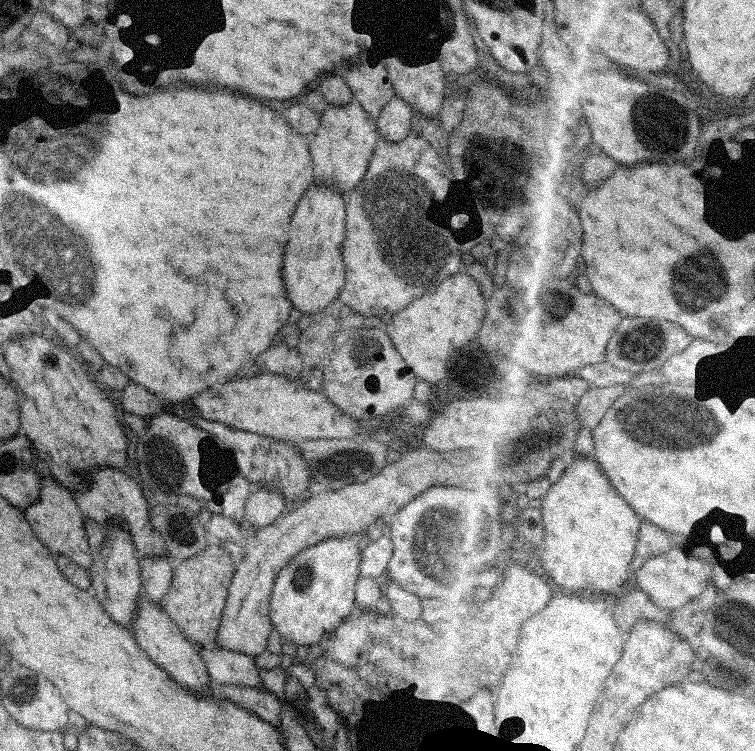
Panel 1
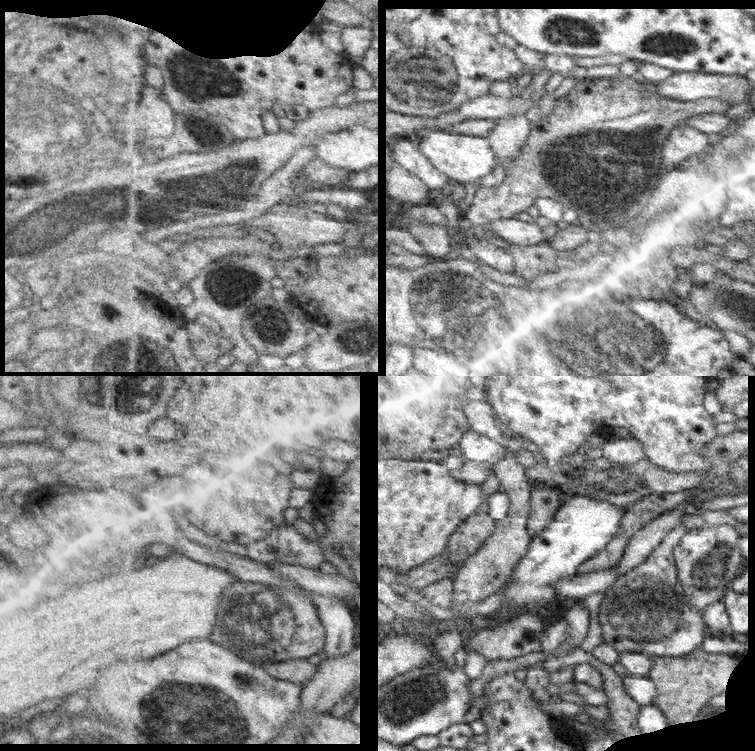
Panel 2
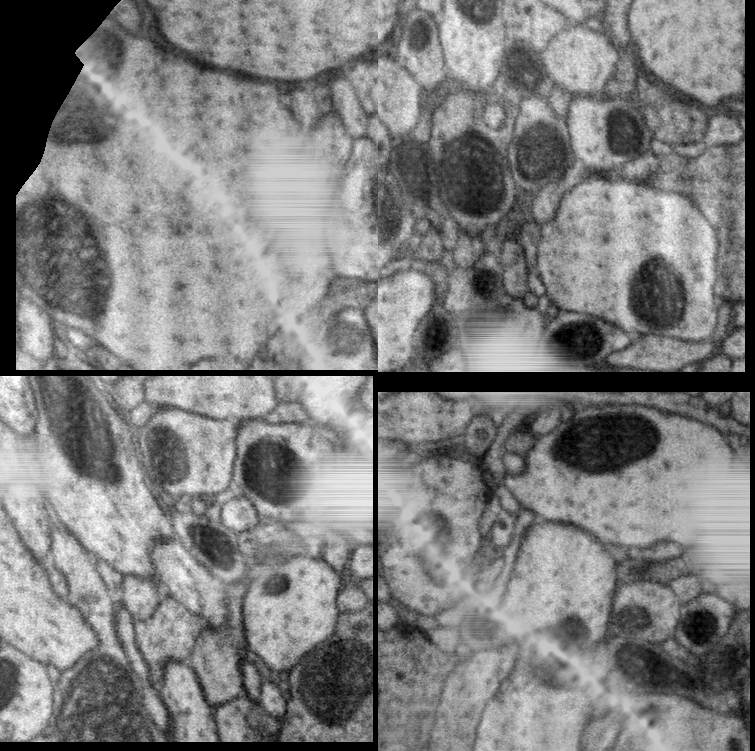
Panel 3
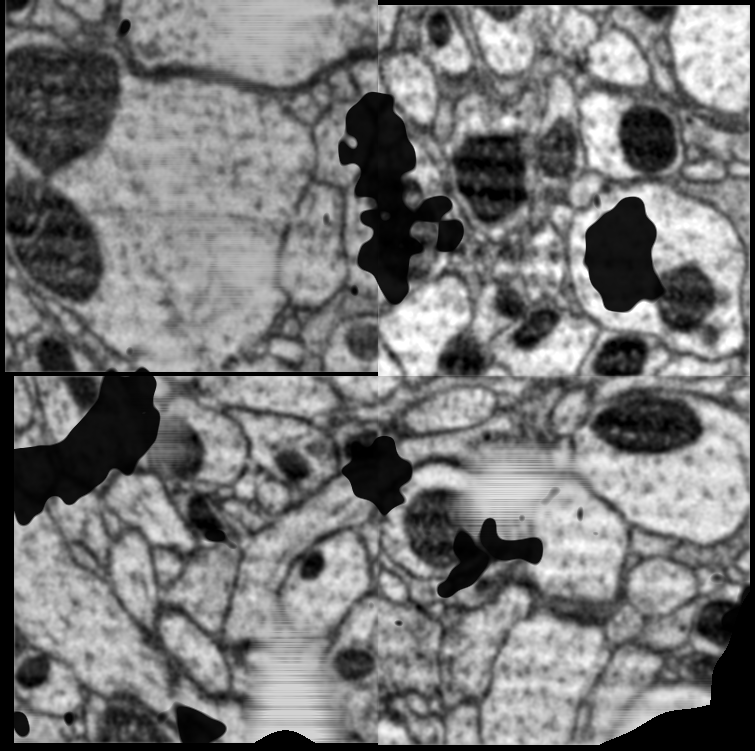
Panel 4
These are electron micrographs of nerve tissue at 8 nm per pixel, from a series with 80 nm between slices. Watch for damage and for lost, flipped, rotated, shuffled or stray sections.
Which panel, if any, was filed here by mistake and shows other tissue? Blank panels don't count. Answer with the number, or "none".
2

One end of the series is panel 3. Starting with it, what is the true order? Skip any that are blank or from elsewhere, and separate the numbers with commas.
3, 4, 1

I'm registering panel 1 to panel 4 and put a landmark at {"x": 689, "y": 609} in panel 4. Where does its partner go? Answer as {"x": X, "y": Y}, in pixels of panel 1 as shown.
{"x": 697, "y": 607}

